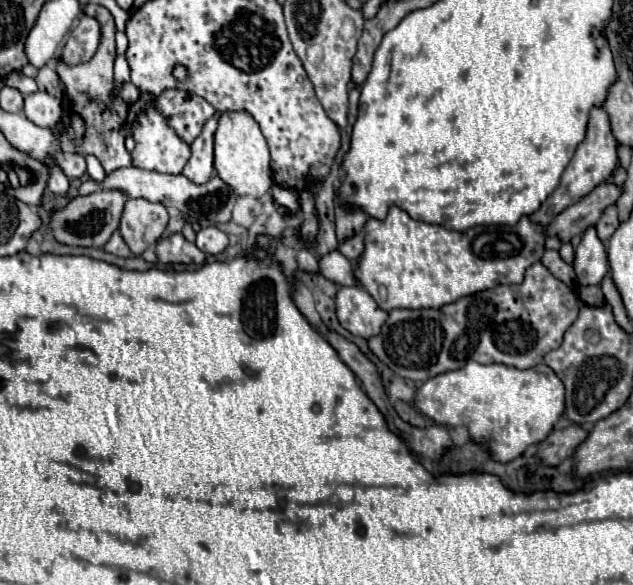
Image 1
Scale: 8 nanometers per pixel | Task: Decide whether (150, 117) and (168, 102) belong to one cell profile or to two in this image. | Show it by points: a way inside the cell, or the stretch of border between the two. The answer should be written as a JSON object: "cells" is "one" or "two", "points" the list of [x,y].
{"cells":"two","points":[[153,100],[157,102],[160,111],[168,120],[168,125],[186,143],[191,144]]}

